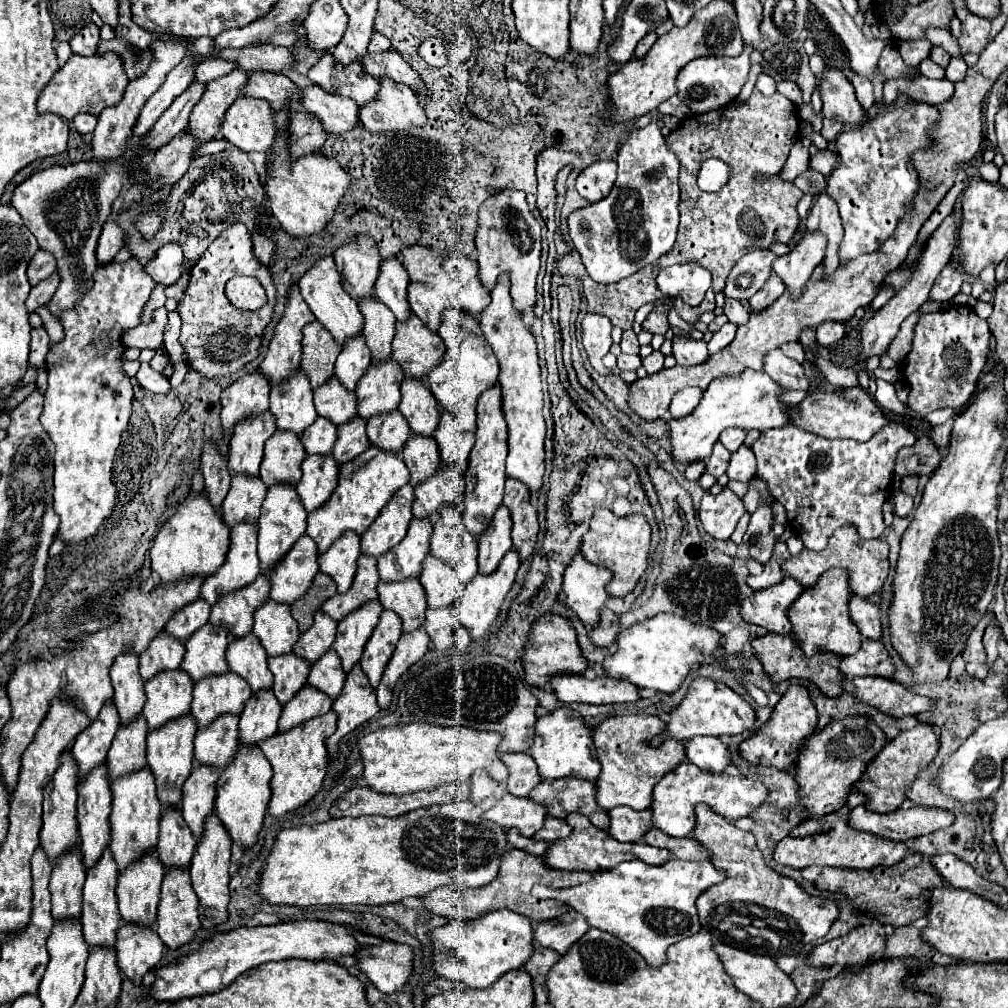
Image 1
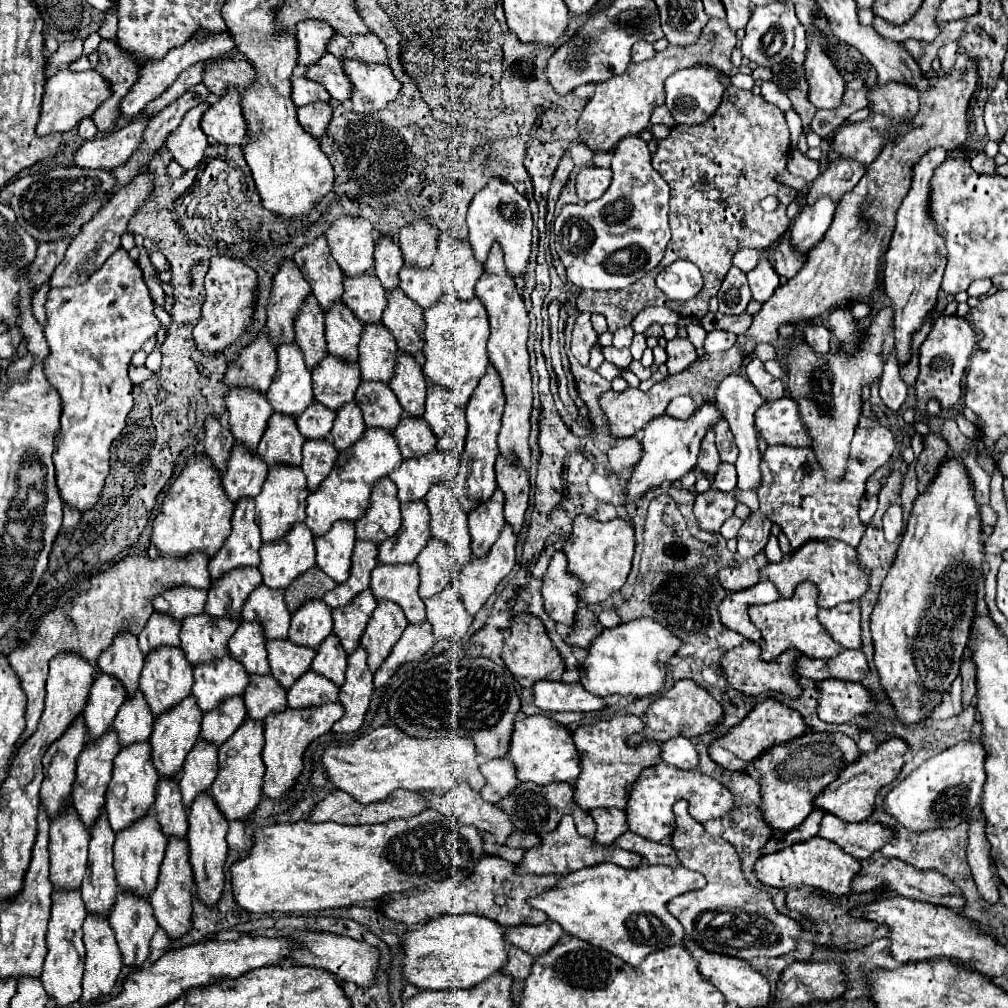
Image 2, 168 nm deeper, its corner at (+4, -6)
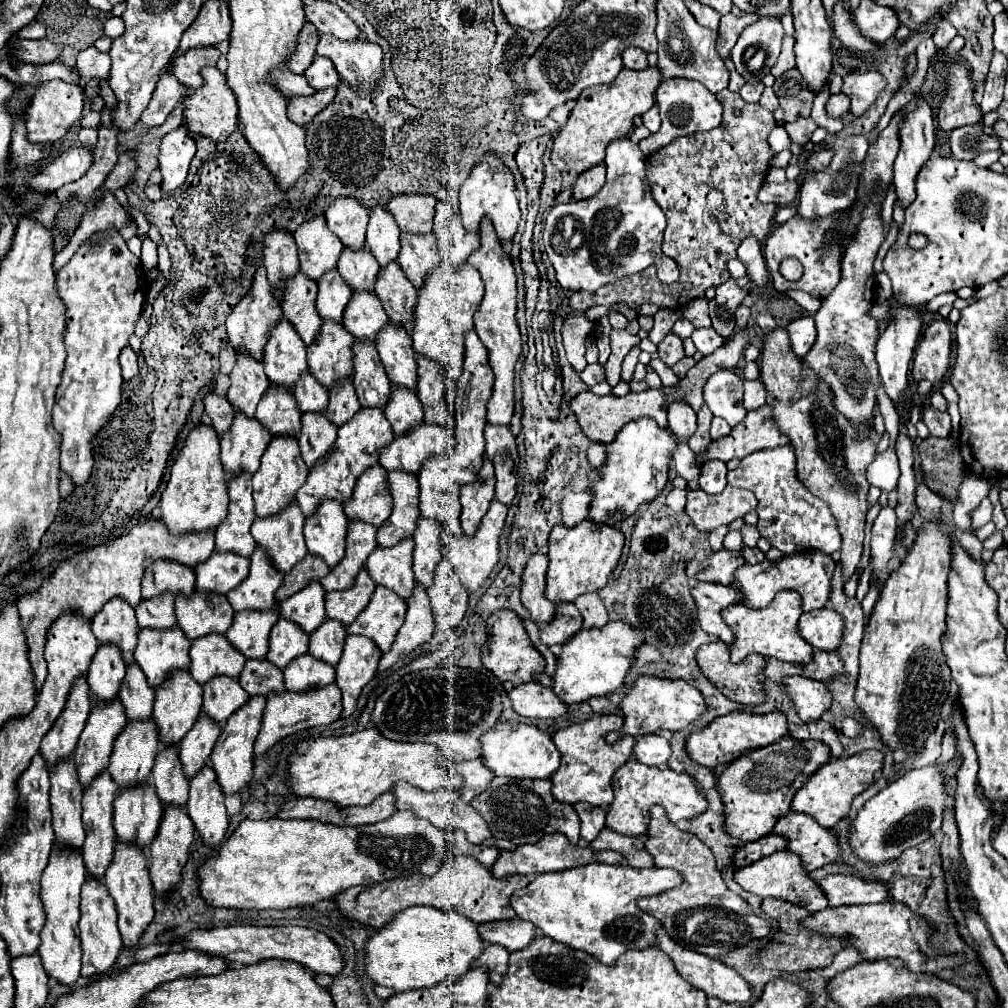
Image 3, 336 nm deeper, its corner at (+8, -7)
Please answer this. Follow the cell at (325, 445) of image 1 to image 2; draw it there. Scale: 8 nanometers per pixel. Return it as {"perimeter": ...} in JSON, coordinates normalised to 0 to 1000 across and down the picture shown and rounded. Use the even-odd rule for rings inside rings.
{"perimeter":[[[311,398],[295,414],[295,424],[297,424],[299,432],[305,434],[305,436],[320,436],[320,434],[326,432],[328,424],[330,424],[330,414],[332,414],[332,408]]]}

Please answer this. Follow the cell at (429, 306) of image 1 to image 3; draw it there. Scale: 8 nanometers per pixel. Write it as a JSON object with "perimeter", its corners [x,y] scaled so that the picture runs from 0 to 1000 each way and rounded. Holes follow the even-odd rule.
{"perimeter":[[[398,232],[398,250],[394,260],[398,262],[398,268],[402,270],[404,278],[418,286],[420,278],[438,262],[438,256],[434,254],[434,242],[430,232],[412,234],[412,232]]]}

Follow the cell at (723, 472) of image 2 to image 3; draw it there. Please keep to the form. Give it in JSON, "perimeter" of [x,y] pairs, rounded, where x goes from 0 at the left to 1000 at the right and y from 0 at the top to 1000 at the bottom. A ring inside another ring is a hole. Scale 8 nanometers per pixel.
{"perimeter":[[[715,456],[697,458],[693,482],[703,490],[715,488],[721,482],[721,462]]]}

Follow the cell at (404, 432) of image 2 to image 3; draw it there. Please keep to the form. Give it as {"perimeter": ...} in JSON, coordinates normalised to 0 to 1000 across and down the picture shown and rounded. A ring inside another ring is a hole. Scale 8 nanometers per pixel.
{"perimeter":[[[390,385],[390,391],[380,411],[388,419],[392,433],[404,431],[412,423],[418,423],[420,419],[420,403],[414,391],[408,387],[400,387],[400,385]]]}

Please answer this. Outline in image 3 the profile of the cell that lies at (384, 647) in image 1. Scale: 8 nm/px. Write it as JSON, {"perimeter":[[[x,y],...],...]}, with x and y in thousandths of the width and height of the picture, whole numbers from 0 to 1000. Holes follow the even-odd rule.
{"perimeter":[[[374,581],[366,601],[344,623],[344,629],[364,631],[382,649],[388,643],[392,629],[400,619],[402,607],[404,607],[404,599],[398,597],[398,593],[392,587]]]}

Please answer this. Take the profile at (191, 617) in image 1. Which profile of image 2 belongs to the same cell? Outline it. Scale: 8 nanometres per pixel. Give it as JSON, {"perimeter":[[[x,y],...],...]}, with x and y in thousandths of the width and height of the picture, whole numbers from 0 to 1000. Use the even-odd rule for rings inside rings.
{"perimeter":[[[178,580],[178,582],[168,582],[164,584],[164,588],[156,590],[152,594],[152,602],[154,606],[168,608],[176,616],[182,616],[188,610],[201,608],[203,592],[205,592],[203,584],[191,584],[191,582]]]}

